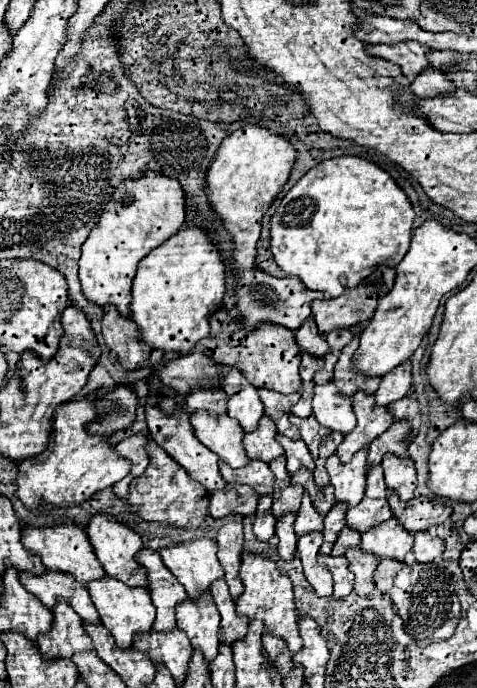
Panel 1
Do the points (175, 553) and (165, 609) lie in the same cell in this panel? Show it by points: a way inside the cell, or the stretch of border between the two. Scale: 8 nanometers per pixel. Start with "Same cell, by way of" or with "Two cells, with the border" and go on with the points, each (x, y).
Two cells, with the border (160, 551), (165, 567), (168, 567), (169, 571), (179, 580), (179, 583), (183, 585), (188, 598)

